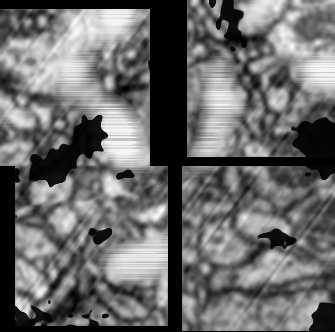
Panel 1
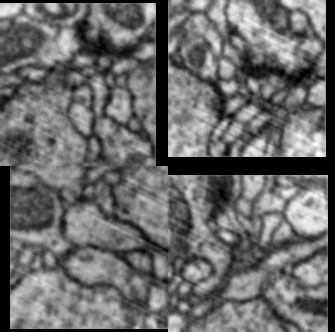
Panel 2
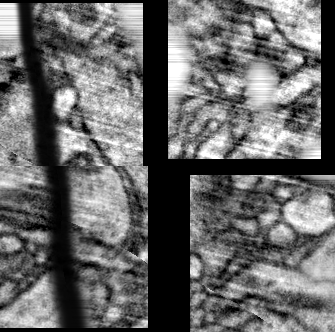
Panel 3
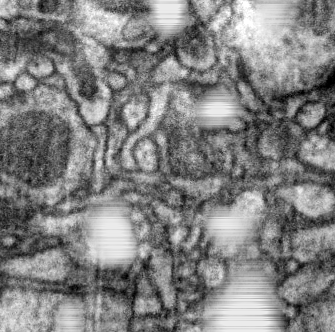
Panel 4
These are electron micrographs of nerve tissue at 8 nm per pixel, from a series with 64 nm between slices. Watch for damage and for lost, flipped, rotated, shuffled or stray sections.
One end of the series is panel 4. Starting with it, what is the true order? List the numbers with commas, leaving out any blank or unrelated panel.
4, 1, 2, 3

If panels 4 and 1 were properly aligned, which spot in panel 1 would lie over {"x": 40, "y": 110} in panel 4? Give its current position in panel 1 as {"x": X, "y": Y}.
{"x": 330, "y": 97}

